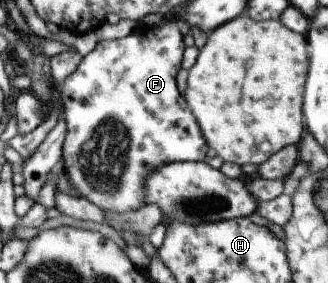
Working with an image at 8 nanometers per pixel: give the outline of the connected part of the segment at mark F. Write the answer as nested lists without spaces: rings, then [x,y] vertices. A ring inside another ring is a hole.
[[[169,18],[162,26],[149,26],[141,31],[134,31],[131,35],[123,39],[99,40],[97,47],[85,56],[81,65],[75,73],[71,73],[63,83],[54,82],[53,90],[58,94],[59,99],[65,103],[65,119],[67,119],[68,132],[64,143],[62,158],[65,159],[65,171],[71,179],[71,183],[75,185],[75,189],[88,199],[93,205],[101,207],[105,211],[115,211],[115,213],[129,213],[129,211],[137,211],[141,207],[145,207],[145,185],[147,185],[147,177],[169,163],[183,162],[200,162],[205,161],[207,153],[209,153],[209,144],[206,136],[203,135],[202,127],[199,125],[194,111],[189,107],[186,96],[181,95],[179,87],[177,87],[177,73],[181,69],[183,63],[183,51],[185,51],[185,41],[183,41],[183,33],[179,29],[175,18]]]

